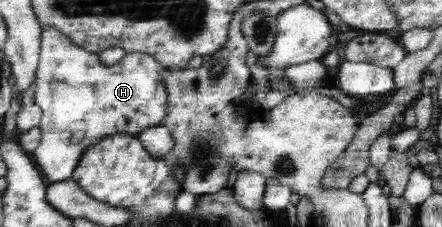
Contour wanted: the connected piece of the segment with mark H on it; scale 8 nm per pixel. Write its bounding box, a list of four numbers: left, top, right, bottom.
[32,26,167,183]

